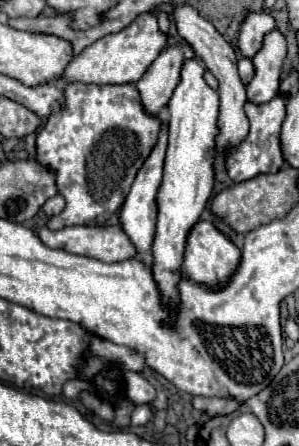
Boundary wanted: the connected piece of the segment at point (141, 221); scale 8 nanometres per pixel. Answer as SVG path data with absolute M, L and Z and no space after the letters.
M167 126L161 128L159 142L153 148L151 156L145 160L143 168L137 172L137 178L135 178L135 182L133 182L133 186L131 186L123 206L121 206L121 212L119 212L121 230L129 236L137 254L147 254L151 250L151 242L155 236L155 192L159 190L159 180L163 176L163 152L165 152L165 148L167 148Z

